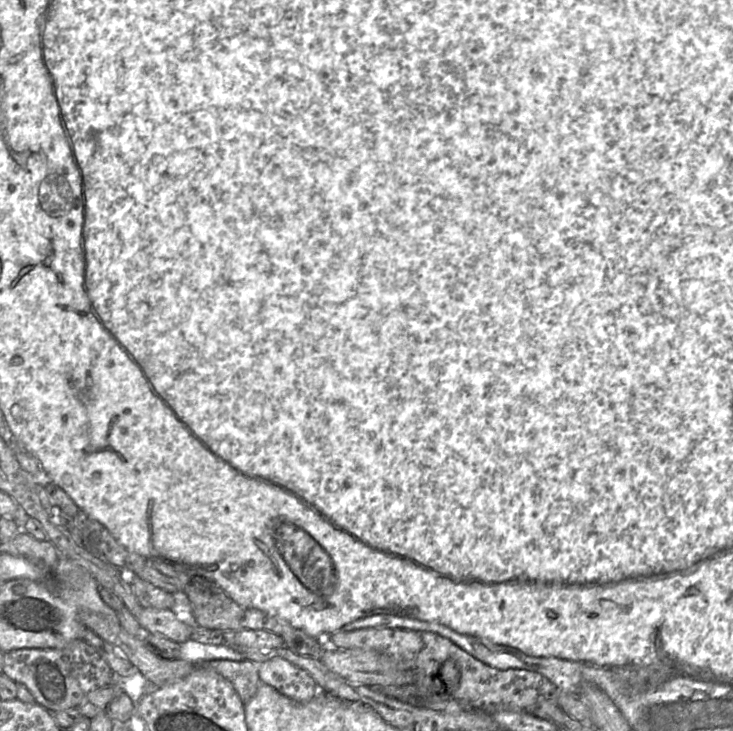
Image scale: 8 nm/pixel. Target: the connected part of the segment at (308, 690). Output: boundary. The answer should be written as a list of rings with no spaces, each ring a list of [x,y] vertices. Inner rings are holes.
[[[281,657],[257,663],[256,666],[262,683],[292,700],[307,703],[318,693],[318,686],[307,671]]]

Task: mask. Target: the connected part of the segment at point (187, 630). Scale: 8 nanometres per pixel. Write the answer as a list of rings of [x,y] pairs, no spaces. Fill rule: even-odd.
[[[143,608],[138,623],[145,631],[162,634],[178,644],[193,636],[193,627],[178,619],[172,609]]]

